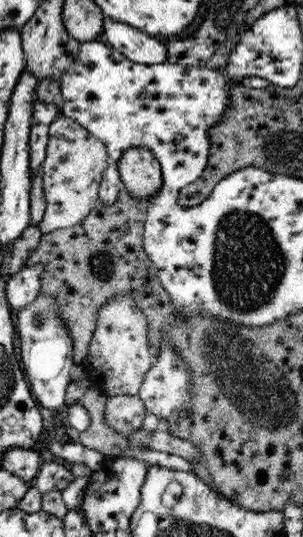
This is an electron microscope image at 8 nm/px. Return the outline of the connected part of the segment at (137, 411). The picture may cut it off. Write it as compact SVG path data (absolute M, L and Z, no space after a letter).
M138 394L110 396L105 405L105 424L127 438L131 432L142 429L147 411Z

